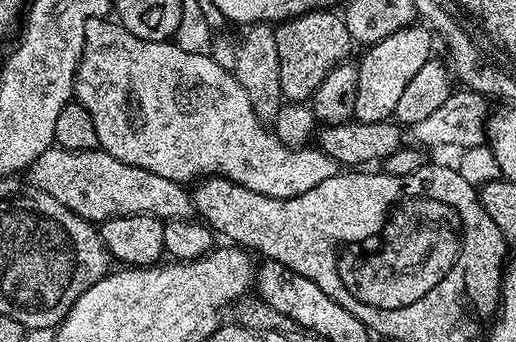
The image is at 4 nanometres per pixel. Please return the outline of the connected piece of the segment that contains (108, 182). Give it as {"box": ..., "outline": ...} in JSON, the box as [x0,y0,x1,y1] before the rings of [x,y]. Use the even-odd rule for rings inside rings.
{"box":[25,149,197,224],"outline":[[[100,149],[85,152],[46,150],[27,167],[25,178],[41,192],[53,196],[57,204],[65,204],[69,212],[92,224],[102,224],[117,216],[148,214],[170,220],[194,219],[197,214],[192,191],[184,183],[165,180],[165,176],[157,176],[157,172],[125,164]]]}

